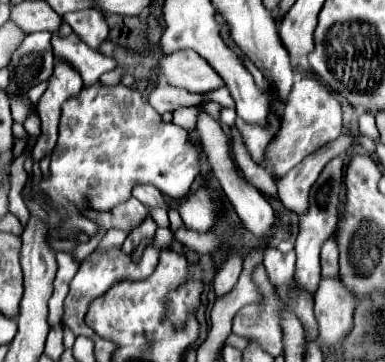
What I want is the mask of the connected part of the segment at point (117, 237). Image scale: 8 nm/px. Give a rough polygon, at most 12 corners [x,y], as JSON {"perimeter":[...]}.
{"perimeter":[[109,230],[96,250],[107,251],[123,244],[128,232]]}

